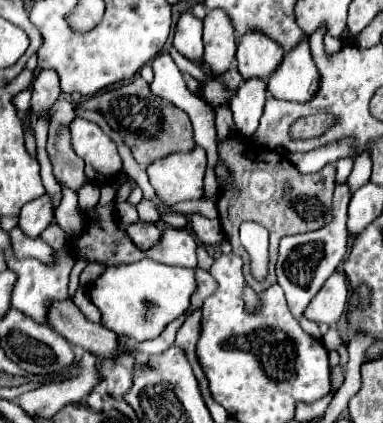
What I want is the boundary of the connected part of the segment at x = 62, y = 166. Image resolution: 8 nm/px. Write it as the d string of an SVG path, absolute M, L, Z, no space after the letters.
M58 100L50 108L48 156L54 166L56 180L62 180L68 188L78 190L84 184L84 162L78 158L78 154L74 154L70 142L70 122L74 118L74 106L68 100Z

